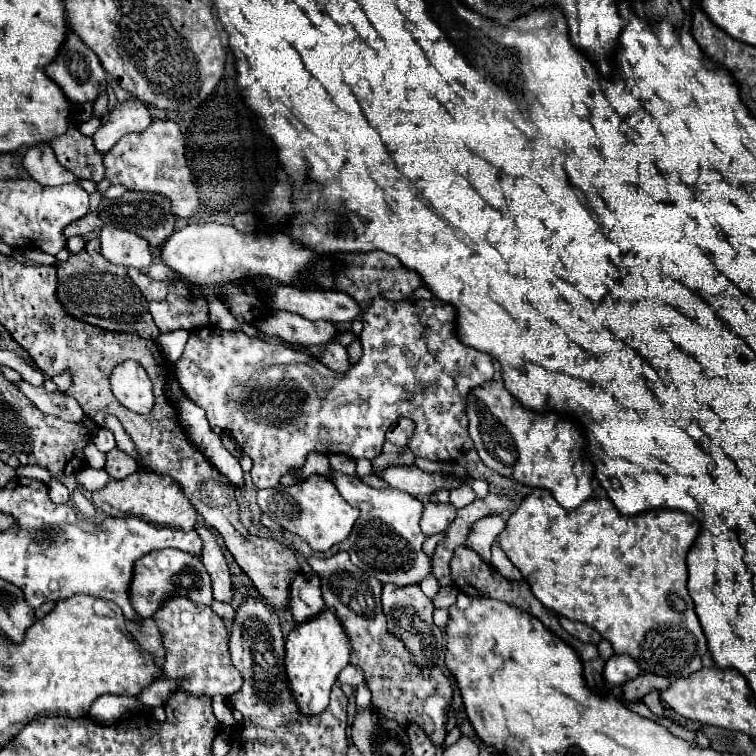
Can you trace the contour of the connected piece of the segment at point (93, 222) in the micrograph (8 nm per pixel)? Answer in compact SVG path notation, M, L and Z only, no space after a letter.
M128 190L124 192L120 198L116 200L108 200L102 198L98 210L88 212L84 218L72 222L66 230L68 238L70 236L84 236L88 232L94 230L102 230L104 226L116 226L116 228L124 228L130 232L140 234L142 238L148 240L148 244L152 248L160 248L176 230L176 216L170 210L170 200L164 194L154 194L154 192L136 192L136 190Z

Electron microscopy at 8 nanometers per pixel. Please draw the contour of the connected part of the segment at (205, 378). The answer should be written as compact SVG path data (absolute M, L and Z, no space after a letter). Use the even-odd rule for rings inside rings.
M376 298L362 314L362 360L346 374L336 374L320 360L302 352L246 336L242 330L226 332L216 326L202 326L200 330L190 332L184 354L176 360L176 368L180 368L178 382L184 394L206 412L210 426L232 430L242 452L246 452L254 462L250 476L256 488L276 486L290 468L302 468L306 454L312 450L322 454L346 454L354 460L372 460L382 450L390 422L400 416L410 418L416 424L416 434L410 438L410 450L416 456L442 462L460 460L472 448L466 430L468 422L464 418L466 394L494 376L494 358L460 342L456 334L456 318L458 312L452 304L448 306L448 302L392 302ZM428 318L436 318L440 324L436 332L428 326Z

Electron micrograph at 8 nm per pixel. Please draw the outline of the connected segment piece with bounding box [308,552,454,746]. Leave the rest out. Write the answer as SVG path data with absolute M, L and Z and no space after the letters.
M338 552L330 558L310 558L308 564L322 580L322 596L328 608L336 612L352 640L350 664L364 670L372 702L382 716L396 718L400 726L406 722L418 722L422 730L438 746L446 736L446 714L452 704L452 682L440 666L422 668L414 664L412 652L404 646L404 640L388 630L386 616L382 612L382 584L358 570L346 552Z

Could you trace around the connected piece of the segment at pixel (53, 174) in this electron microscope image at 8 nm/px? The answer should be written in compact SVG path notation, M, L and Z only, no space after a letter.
M40 142L28 148L24 154L24 168L28 170L30 178L44 186L60 186L78 180L56 160L50 142Z

